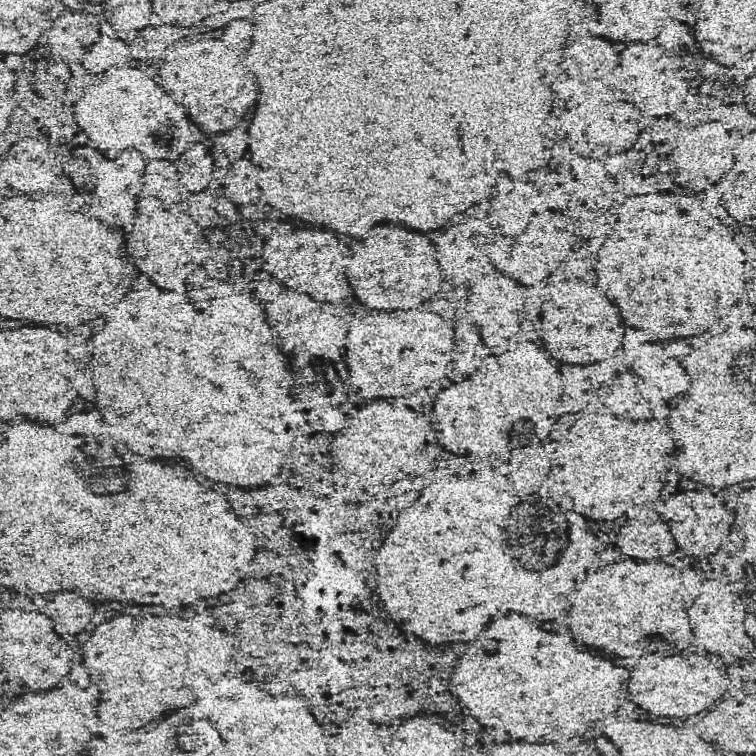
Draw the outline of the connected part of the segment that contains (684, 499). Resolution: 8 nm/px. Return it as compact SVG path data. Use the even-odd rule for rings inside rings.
M704 489L674 493L664 503L662 515L670 523L676 543L682 549L686 549L690 555L694 555L694 557L708 557L708 555L712 555L720 547L722 539L730 531L730 527L728 527L728 523L730 523L728 511L724 509L724 505L712 493L708 493Z

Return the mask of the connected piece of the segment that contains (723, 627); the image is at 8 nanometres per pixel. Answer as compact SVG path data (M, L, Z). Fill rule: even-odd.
M704 581L698 587L698 595L694 599L694 603L688 609L688 617L694 625L694 637L698 641L698 645L712 655L720 655L720 657L734 657L734 659L742 659L750 653L750 639L744 631L744 617L740 615L738 609L738 601L736 597L730 593L730 589L726 585L722 585L720 581Z

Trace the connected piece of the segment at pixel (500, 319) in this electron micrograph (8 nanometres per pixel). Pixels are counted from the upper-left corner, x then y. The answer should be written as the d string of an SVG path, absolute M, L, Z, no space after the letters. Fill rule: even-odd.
M482 277L474 281L472 295L468 301L468 315L472 317L474 325L480 329L484 343L488 347L504 347L508 345L520 331L522 313L524 313L524 299L522 299L522 285L512 281L510 277Z

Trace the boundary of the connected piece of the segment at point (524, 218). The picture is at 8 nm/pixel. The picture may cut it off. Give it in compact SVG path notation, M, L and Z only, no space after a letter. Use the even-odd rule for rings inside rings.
M498 179L487 220L502 237L518 237L534 217L540 191L526 181Z

